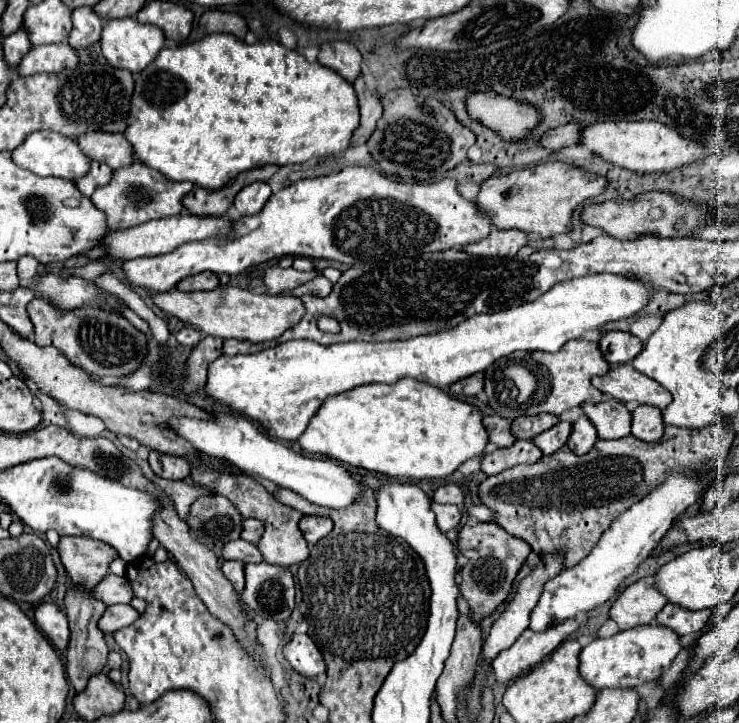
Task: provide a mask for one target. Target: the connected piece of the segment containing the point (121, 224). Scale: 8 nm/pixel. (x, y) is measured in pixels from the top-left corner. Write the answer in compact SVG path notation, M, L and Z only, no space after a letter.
M134 161L134 165L116 169L112 181L104 189L96 189L92 195L92 203L102 209L108 217L108 231L120 231L120 229L130 229L140 223L152 221L152 219L162 219L170 215L180 215L182 213L182 197L192 189L192 183L176 183L166 179L162 173L156 169Z

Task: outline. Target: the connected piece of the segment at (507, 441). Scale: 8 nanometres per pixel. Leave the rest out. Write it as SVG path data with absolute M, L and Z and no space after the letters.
M496 413L490 417L484 417L484 427L488 429L490 441L498 447L510 447L516 441L516 437L512 435L512 429L510 429L510 421Z

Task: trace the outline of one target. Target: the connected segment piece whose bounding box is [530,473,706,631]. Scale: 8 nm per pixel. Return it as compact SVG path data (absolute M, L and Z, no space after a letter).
M668 473L664 485L660 485L640 503L624 511L614 521L614 525L610 525L610 529L604 531L598 545L590 551L590 555L584 561L580 561L580 565L562 571L544 585L538 605L534 607L530 617L530 629L544 631L554 623L576 617L580 611L590 611L608 601L616 593L620 583L626 577L630 577L636 571L636 567L652 553L652 549L664 537L666 529L670 529L676 521L676 517L680 517L698 499L698 493L704 489L704 477L706 473L700 473L700 477Z

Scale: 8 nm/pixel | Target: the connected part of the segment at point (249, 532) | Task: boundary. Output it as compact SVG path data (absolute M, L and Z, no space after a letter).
M244 519L244 529L242 529L242 539L250 541L250 543L258 543L258 539L262 537L264 533L264 523L258 521L258 519Z

